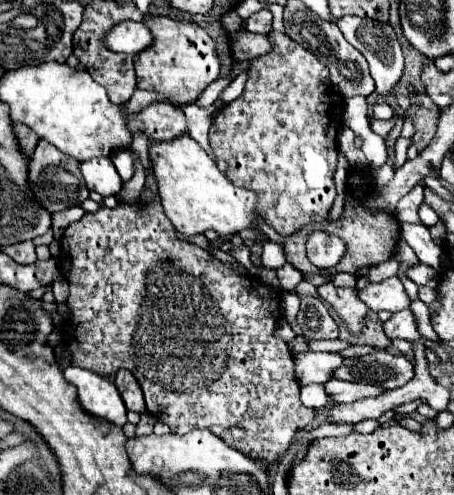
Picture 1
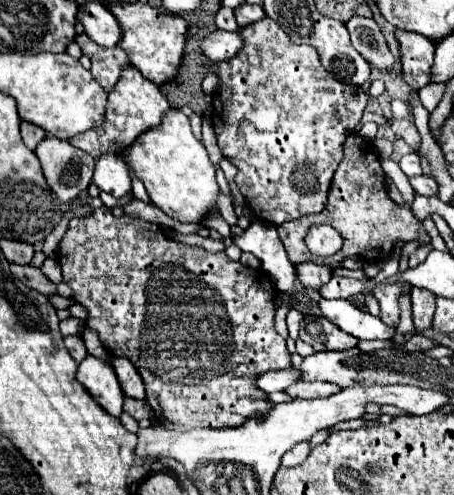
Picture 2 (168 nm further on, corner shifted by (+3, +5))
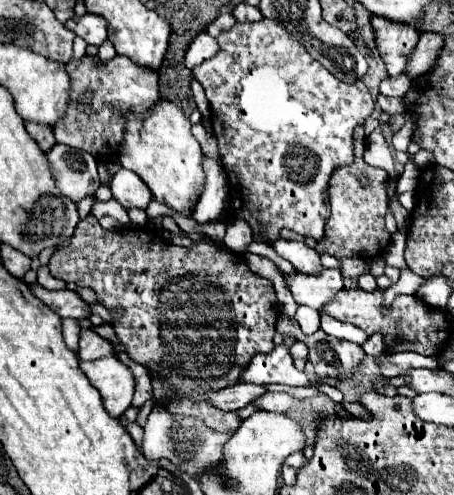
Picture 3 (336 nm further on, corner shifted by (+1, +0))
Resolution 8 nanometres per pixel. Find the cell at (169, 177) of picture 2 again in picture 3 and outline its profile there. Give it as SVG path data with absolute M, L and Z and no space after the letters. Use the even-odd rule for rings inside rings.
M159 100L145 116L131 116L125 126L125 138L119 150L121 166L133 170L151 190L153 198L189 218L201 192L205 190L203 152L191 134L191 122L169 100Z

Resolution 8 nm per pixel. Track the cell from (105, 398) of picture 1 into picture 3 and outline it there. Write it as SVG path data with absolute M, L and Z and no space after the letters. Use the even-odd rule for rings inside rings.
M107 356L93 362L81 362L79 366L89 378L89 382L99 390L103 406L109 412L109 416L119 418L131 406L135 390L131 370L117 356Z

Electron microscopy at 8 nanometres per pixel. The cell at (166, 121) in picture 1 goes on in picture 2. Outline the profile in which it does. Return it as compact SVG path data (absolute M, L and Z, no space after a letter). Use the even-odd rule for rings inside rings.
M127 65L121 71L119 81L115 87L107 93L107 107L105 107L105 117L101 125L95 129L87 129L79 137L71 137L69 143L87 151L91 157L101 157L105 153L121 153L125 151L143 131L155 127L161 123L163 113L169 109L167 99L159 91L159 87L153 81L147 81L133 65Z

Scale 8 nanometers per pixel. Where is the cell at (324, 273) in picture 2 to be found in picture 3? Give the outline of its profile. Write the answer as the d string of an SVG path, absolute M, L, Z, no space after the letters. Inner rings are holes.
M279 238L273 244L273 248L275 248L275 252L281 258L289 260L301 274L319 274L321 272L321 258L319 258L319 254L313 248L305 246L303 242L297 242L297 240L289 242L289 240Z

